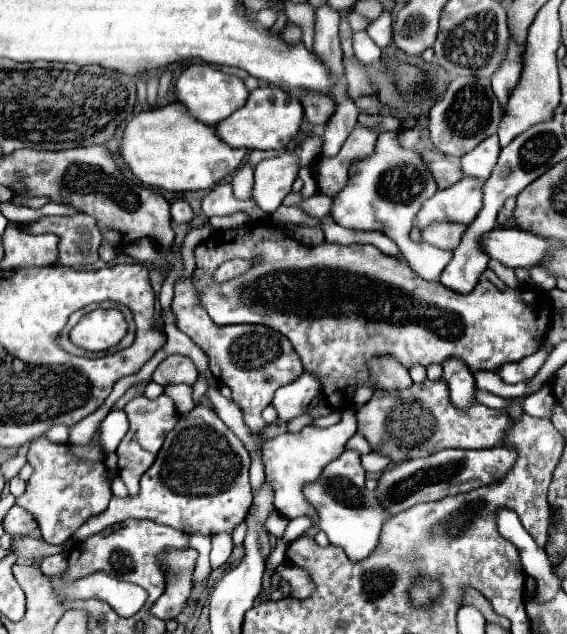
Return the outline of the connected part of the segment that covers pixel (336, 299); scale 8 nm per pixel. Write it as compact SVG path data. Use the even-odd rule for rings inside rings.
M261 221L227 231L215 231L209 239L195 247L195 263L193 283L199 303L205 307L213 323L259 323L283 333L301 357L305 371L319 377L325 399L333 409L351 407L357 387L373 387L367 373L367 363L373 357L395 357L405 369L411 369L417 363L423 367L431 363L441 365L443 361L457 357L467 363L471 373L497 371L505 363L521 361L523 357L535 353L541 347L543 335L551 321L551 305L545 291L509 289L491 269L481 275L471 293L461 295L437 281L421 279L405 261L401 263L395 257L383 255L373 245L339 245L325 241L317 247L307 247L279 233L271 223ZM237 257L247 259L251 267L227 283L215 283L215 269Z

